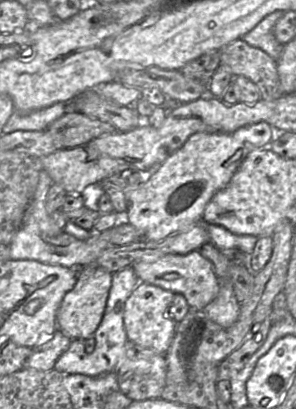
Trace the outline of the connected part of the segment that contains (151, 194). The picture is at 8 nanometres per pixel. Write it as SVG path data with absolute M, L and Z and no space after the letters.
M265 121L230 133L194 133L138 185L123 189L128 223L136 228L141 240L162 241L203 222L204 209L214 194L229 183L251 151L269 146L275 135L275 129Z

